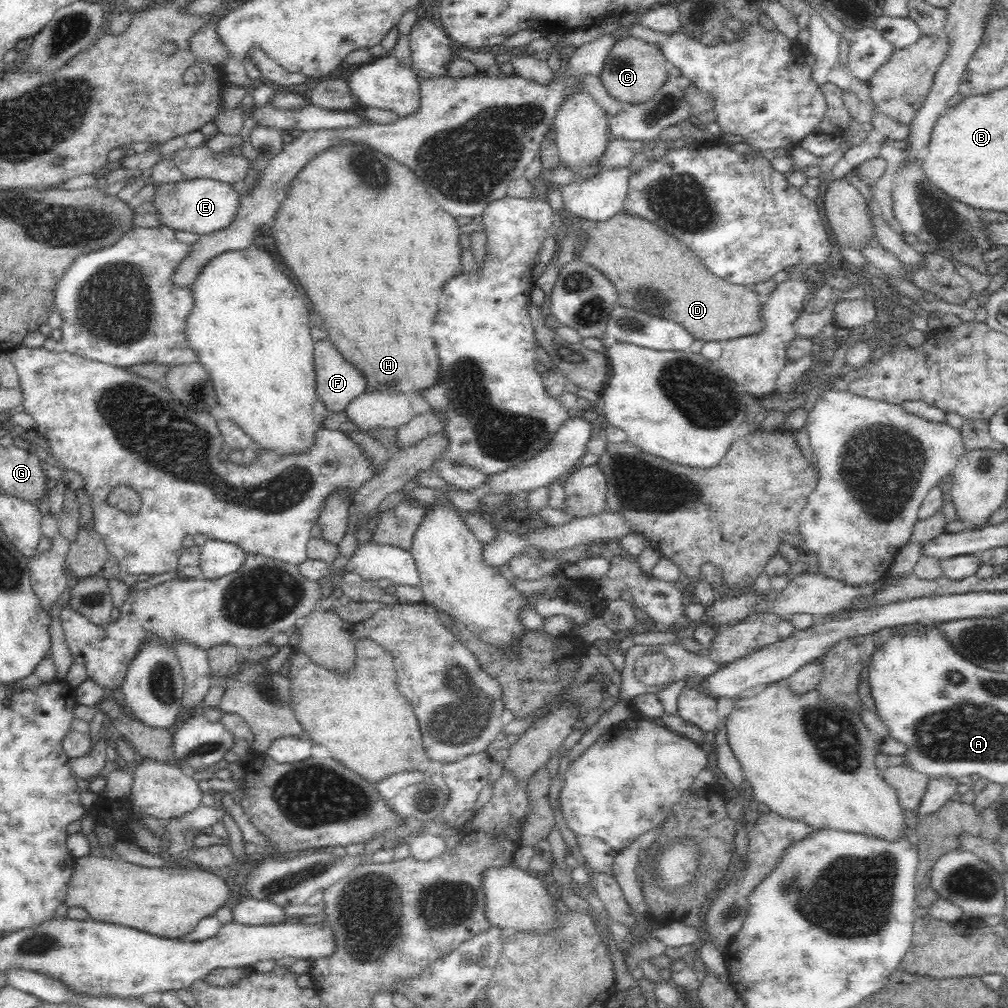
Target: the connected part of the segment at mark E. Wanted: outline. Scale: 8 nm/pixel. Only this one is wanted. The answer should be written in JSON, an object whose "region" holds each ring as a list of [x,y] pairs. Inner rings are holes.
{"region":[[[196,178],[156,186],[152,204],[160,224],[173,230],[188,230],[203,235],[228,226],[238,212],[239,190],[226,182]]]}

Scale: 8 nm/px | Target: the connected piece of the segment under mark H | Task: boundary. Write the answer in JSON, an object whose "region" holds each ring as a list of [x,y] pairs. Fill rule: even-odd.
{"region":[[[340,144],[336,148],[330,148],[310,160],[291,182],[292,186],[285,197],[280,199],[278,214],[270,225],[272,238],[276,242],[276,248],[284,264],[292,268],[290,272],[298,278],[306,296],[312,300],[314,310],[326,322],[329,341],[342,356],[346,357],[346,360],[363,372],[368,385],[384,389],[386,386],[392,386],[392,390],[400,392],[404,390],[422,392],[425,388],[431,387],[435,383],[434,380],[438,380],[438,354],[434,348],[434,338],[426,330],[432,326],[434,314],[438,312],[438,296],[442,294],[442,284],[446,284],[446,280],[454,278],[456,274],[462,273],[460,265],[462,249],[458,239],[461,231],[456,220],[438,206],[439,202],[429,195],[423,183],[410,168],[376,151],[368,144]]]}

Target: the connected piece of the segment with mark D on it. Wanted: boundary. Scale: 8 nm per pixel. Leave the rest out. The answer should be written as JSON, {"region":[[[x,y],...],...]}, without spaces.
{"region":[[[624,211],[606,222],[576,220],[575,226],[585,233],[585,244],[579,246],[577,256],[597,268],[614,285],[618,292],[618,305],[674,320],[695,339],[705,341],[729,341],[731,338],[754,334],[766,327],[759,316],[762,302],[752,288],[734,285],[712,275],[703,266],[702,259],[696,258],[694,251],[660,226]]]}

